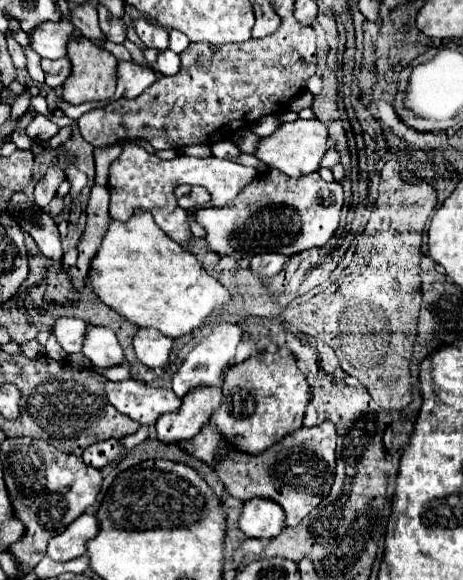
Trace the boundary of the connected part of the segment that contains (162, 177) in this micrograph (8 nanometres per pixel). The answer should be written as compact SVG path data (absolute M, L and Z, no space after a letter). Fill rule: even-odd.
M129 143L123 147L121 155L113 161L111 173L109 173L109 191L111 191L111 205L109 215L117 221L127 221L135 209L145 209L153 215L155 223L177 243L187 243L191 239L189 225L195 221L195 213L177 207L177 197L173 191L179 185L201 185L211 193L211 203L215 207L229 203L239 195L241 187L245 187L257 171L253 167L245 167L227 159L207 157L187 157L177 155L173 159L159 159L155 153L147 153L141 145Z

